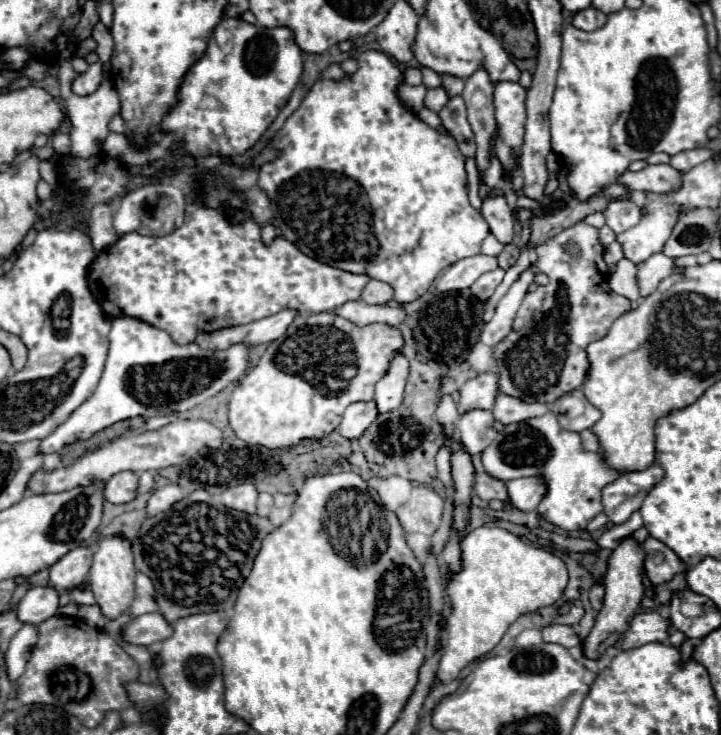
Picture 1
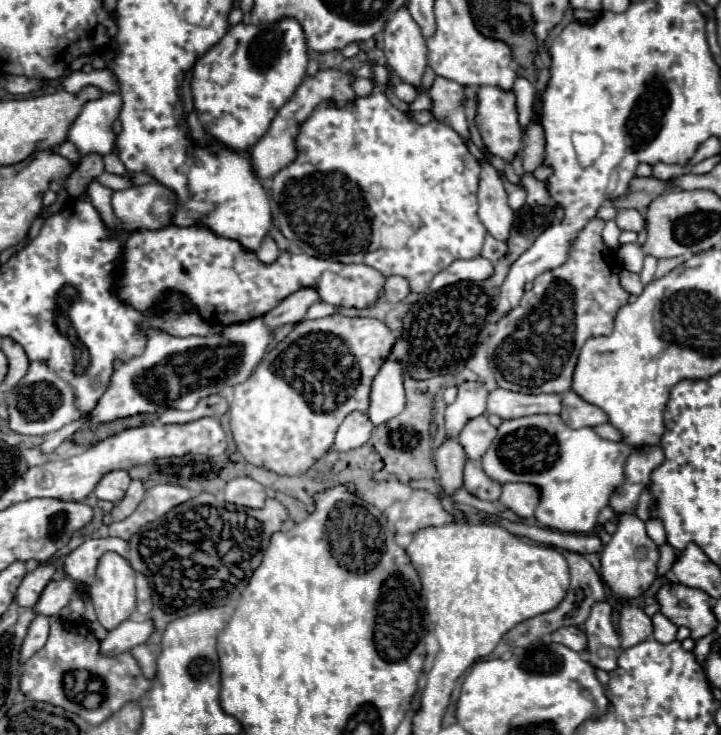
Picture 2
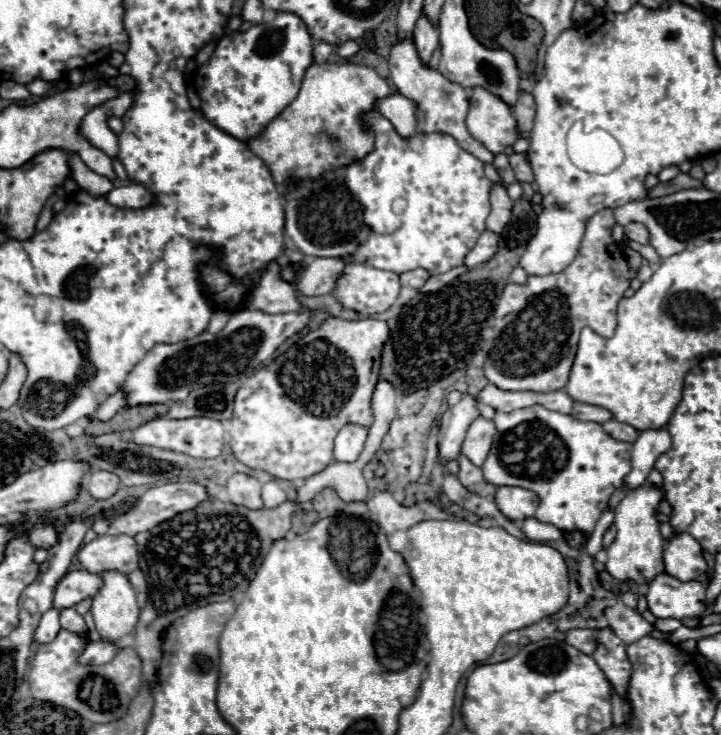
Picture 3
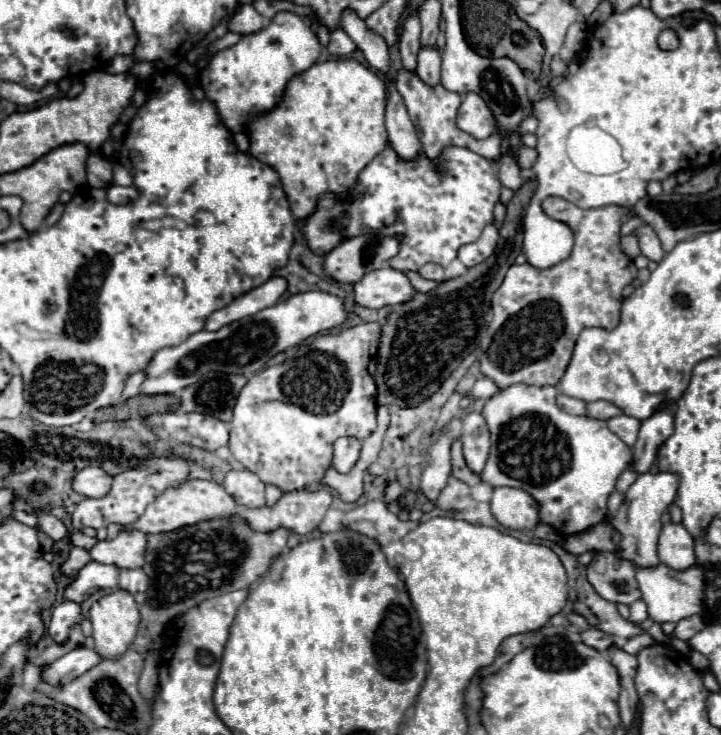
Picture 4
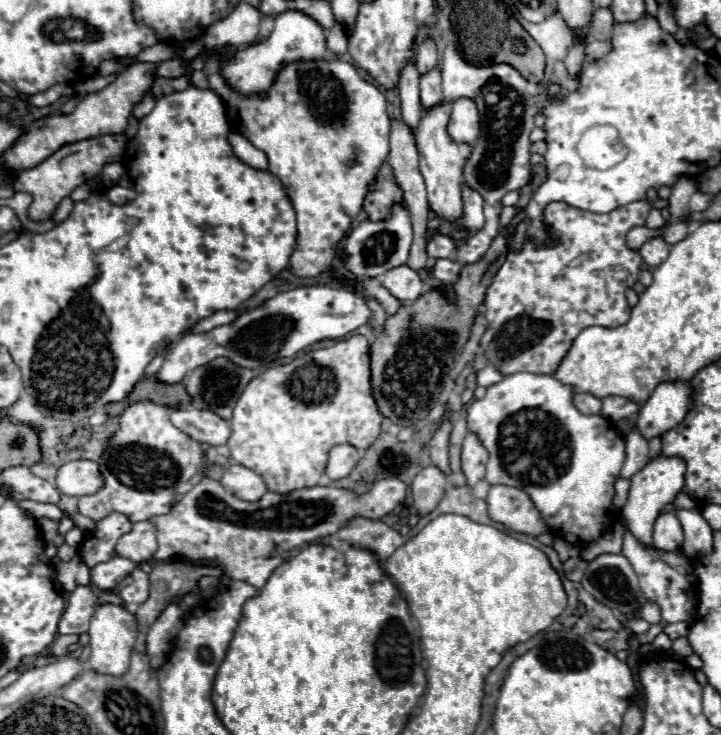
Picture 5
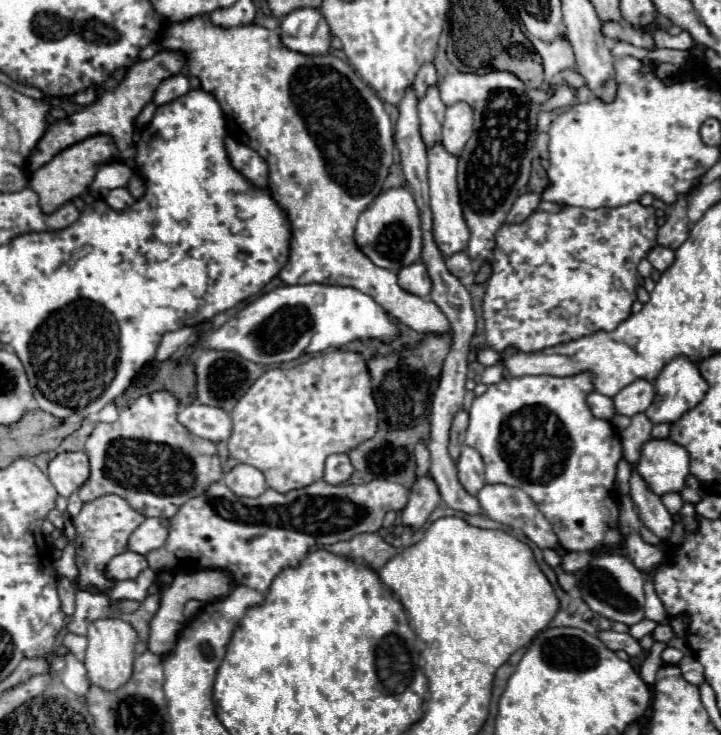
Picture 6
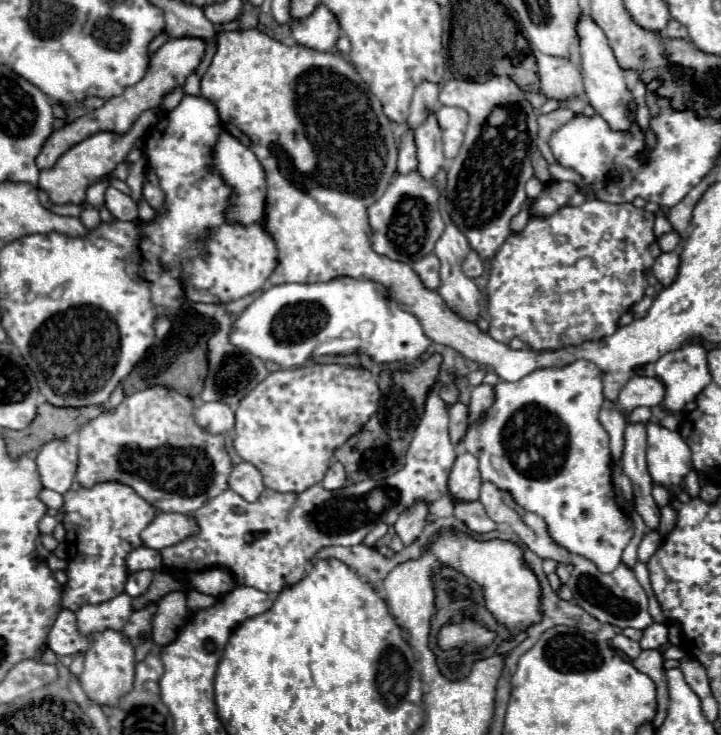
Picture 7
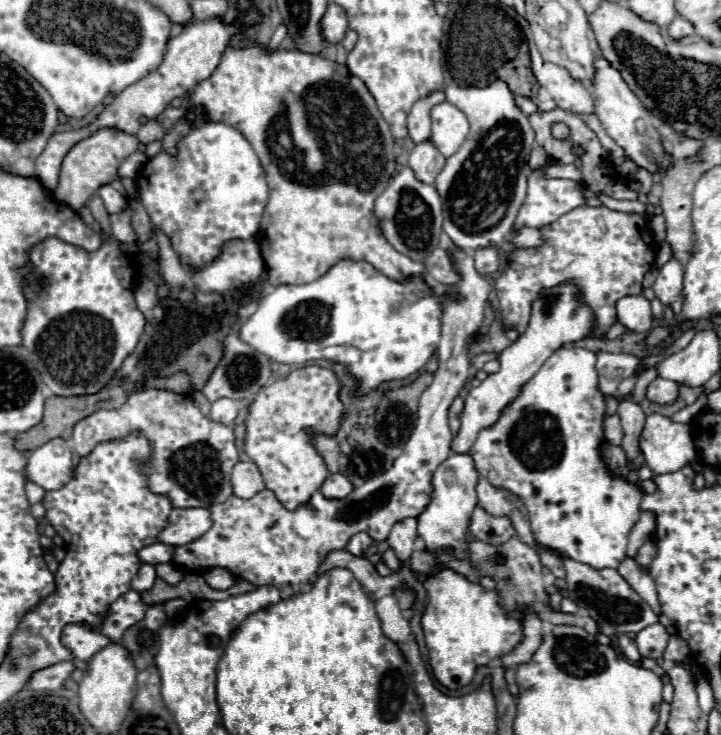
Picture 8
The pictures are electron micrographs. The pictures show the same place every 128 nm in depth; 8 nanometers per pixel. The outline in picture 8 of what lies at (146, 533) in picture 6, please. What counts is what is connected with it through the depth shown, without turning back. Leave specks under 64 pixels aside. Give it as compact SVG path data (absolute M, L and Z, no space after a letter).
M172 508L168 524L156 536L156 542L168 546L182 546L200 538L212 526L210 512L206 508Z

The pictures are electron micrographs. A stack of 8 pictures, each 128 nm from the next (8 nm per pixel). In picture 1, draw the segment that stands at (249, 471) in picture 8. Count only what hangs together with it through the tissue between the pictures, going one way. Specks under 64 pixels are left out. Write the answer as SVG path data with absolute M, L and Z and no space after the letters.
M240 484L236 488L228 488L222 494L222 504L226 508L236 508L238 512L256 512L256 500L258 500L258 490L252 484Z

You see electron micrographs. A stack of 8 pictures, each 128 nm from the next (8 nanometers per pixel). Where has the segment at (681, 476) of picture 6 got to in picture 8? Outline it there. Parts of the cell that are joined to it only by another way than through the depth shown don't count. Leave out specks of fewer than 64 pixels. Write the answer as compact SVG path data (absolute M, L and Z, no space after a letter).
M660 414L646 418L646 426L640 436L640 448L646 466L654 474L676 472L696 458L690 426L672 422Z

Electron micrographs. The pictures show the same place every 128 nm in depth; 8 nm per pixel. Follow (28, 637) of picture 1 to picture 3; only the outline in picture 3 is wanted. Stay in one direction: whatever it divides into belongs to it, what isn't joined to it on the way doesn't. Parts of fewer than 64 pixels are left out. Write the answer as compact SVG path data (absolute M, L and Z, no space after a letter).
M50 608L50 610L42 616L42 620L40 620L40 624L38 624L36 632L34 632L34 642L38 642L38 644L48 644L48 642L52 642L52 640L56 638L56 634L58 634L58 630L60 630L58 616L60 616L60 612L58 612L56 608Z

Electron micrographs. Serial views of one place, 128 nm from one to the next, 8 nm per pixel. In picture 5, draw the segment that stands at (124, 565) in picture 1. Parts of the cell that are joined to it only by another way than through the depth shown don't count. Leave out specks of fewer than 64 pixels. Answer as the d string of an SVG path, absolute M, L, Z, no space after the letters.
M100 604L90 620L90 658L88 666L100 674L122 676L128 670L130 654L138 636L136 616L118 604Z

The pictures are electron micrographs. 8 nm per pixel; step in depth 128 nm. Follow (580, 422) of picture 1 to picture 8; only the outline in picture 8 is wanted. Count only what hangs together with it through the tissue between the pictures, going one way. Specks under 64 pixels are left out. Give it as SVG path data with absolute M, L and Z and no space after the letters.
M654 378L646 388L646 398L656 404L670 404L678 396L678 384L664 378Z

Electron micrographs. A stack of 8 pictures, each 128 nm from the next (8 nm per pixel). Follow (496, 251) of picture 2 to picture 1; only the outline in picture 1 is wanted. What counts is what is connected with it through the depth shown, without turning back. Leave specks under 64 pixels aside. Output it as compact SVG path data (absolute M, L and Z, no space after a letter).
M488 234L488 236L486 236L486 240L482 242L480 252L482 252L482 254L500 254L500 252L502 252L502 248L504 248L504 244L500 244L492 234Z

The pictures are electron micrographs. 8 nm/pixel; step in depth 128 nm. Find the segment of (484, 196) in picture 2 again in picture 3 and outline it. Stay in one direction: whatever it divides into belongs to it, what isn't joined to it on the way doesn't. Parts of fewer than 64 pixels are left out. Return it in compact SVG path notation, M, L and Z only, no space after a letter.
M494 182L490 188L490 214L486 220L486 228L490 232L500 234L504 230L504 226L510 220L510 212L512 212L512 200L506 194L506 188L500 182Z

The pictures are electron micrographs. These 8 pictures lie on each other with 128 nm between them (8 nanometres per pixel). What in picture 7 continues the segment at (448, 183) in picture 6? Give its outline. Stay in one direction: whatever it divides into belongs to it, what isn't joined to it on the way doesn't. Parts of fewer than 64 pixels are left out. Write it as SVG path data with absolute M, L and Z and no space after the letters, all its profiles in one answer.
M444 168L434 176L434 186L440 190L440 214L444 216L444 224L446 224L446 228L444 228L440 240L436 242L436 248L434 248L434 254L436 254L438 260L440 260L440 280L442 280L442 286L438 288L438 292L440 292L440 296L444 298L444 302L446 302L456 314L460 314L462 318L474 322L474 320L478 318L480 290L478 290L478 286L472 282L472 278L468 278L468 276L462 272L462 268L460 268L462 260L464 260L466 254L470 252L470 244L468 244L466 236L452 224L452 220L450 220L450 216L448 216L446 196L444 196L444 188L446 188L446 170L444 170Z

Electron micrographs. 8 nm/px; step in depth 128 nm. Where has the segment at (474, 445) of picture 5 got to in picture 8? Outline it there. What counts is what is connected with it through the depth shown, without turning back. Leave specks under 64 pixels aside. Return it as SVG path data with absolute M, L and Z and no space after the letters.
M452 454L448 460L444 460L432 478L434 492L432 502L426 506L426 510L418 516L418 534L424 538L428 550L444 550L446 546L454 548L454 554L458 558L464 558L468 552L468 524L472 510L478 504L476 498L476 484L478 484L478 472L474 466L474 460L470 454Z

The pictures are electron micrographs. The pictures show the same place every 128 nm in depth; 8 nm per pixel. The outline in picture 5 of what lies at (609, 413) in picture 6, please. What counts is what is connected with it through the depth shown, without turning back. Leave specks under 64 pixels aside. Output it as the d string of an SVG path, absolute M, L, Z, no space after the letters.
M576 394L576 408L580 408L584 414L600 414L602 402L590 394Z

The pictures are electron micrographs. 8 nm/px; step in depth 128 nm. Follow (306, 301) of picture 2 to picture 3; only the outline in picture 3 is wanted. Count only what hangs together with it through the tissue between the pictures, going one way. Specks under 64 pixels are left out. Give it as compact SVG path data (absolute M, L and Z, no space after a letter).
M314 258L298 280L298 292L302 296L330 294L344 266L346 262L340 258Z

